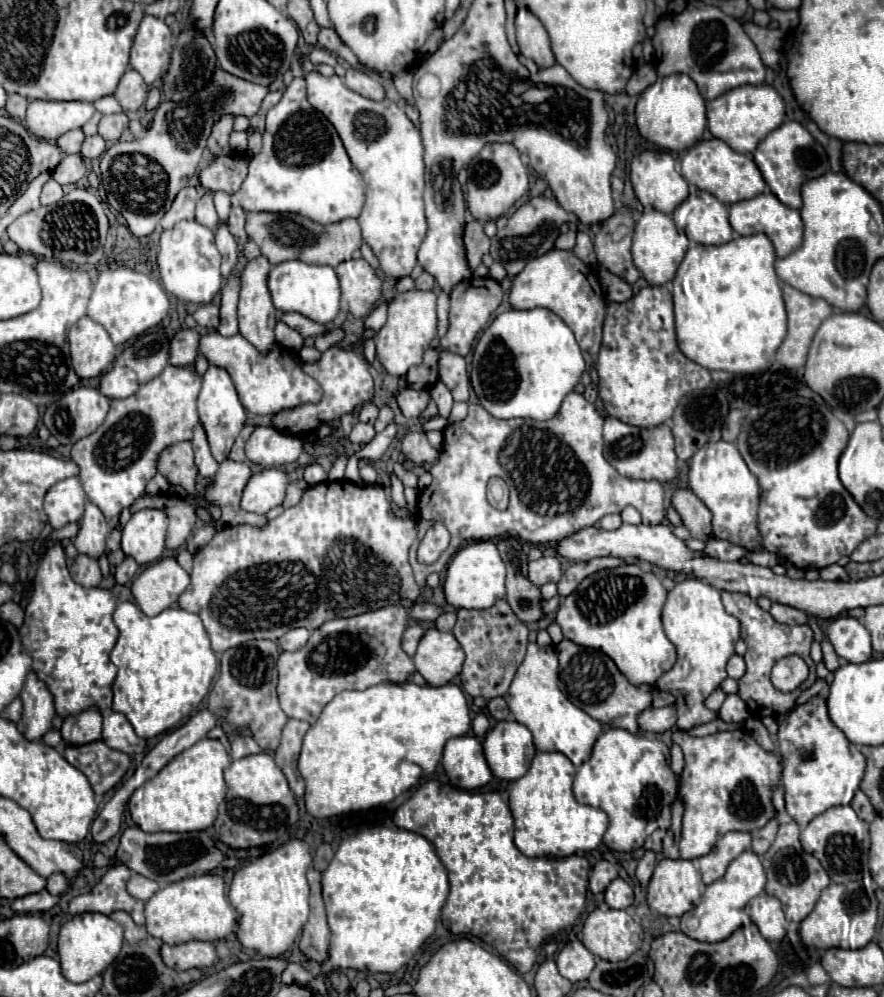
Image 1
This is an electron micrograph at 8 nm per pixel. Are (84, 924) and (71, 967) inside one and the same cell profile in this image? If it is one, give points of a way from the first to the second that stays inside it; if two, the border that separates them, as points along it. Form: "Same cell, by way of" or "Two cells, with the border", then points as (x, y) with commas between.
Same cell, by way of (81, 943)

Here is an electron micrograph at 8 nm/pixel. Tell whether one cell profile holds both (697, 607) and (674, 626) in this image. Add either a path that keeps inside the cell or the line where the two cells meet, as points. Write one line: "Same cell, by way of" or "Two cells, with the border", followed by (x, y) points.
Same cell, by way of (684, 616)

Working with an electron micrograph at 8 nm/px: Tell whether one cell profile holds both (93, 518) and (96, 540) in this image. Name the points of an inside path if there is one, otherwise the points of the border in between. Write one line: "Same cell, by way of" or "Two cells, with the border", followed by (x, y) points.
Same cell, by way of (92, 529)

